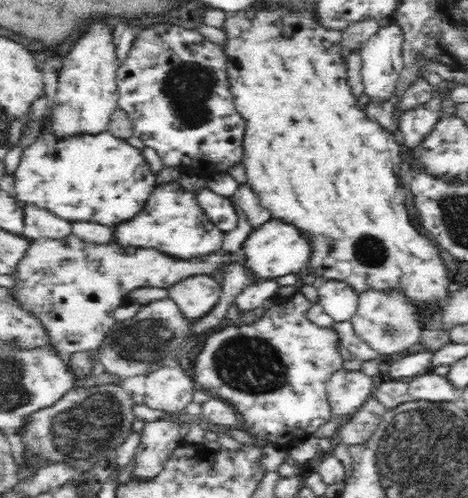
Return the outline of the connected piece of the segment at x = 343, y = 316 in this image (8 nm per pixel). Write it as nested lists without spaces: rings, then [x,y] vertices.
[[[336,279],[324,280],[324,284],[317,289],[317,298],[326,314],[336,322],[351,320],[359,303],[358,292]]]

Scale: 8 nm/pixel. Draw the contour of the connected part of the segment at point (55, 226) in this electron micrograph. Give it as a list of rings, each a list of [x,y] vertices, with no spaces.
[[[31,205],[24,206],[24,228],[22,235],[29,240],[40,237],[64,238],[72,233],[71,221],[56,216],[53,212],[46,211]]]

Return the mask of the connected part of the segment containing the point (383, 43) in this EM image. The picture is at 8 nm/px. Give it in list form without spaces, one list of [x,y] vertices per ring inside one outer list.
[[[394,20],[388,26],[382,26],[361,44],[361,76],[363,78],[364,92],[373,102],[394,101],[394,88],[398,76],[404,66],[403,59],[404,33],[402,27]]]

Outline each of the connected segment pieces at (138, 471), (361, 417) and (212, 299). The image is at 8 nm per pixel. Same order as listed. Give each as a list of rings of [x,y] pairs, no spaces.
[[[180,413],[168,414],[166,418],[154,422],[145,422],[144,428],[140,434],[139,446],[135,450],[134,455],[135,469],[133,470],[133,476],[135,476],[135,478],[139,478],[139,480],[150,480],[152,476],[156,476],[156,474],[162,469],[162,466],[164,466],[164,462],[166,462],[167,458],[172,454],[172,450],[174,450],[179,444],[183,435],[180,434],[180,426],[178,425],[178,422],[176,422],[176,416],[174,416],[174,414]]]
[[[374,394],[371,395],[350,421],[338,428],[336,440],[347,445],[366,442],[382,422],[387,410]]]
[[[198,275],[169,287],[168,297],[174,299],[188,318],[206,316],[218,304],[223,293],[221,281],[208,275]]]

